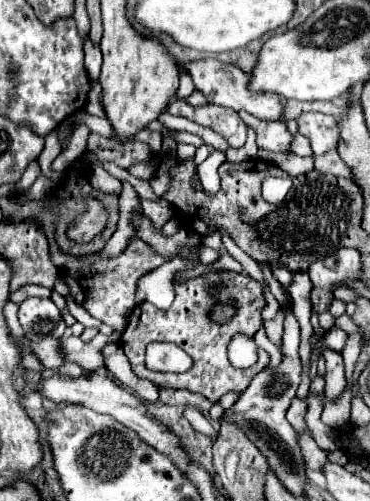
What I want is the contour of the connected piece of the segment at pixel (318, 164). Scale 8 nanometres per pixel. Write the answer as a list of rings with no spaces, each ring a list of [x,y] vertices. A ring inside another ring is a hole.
[[[329,151],[327,155],[321,155],[321,157],[313,157],[315,159],[315,169],[321,171],[321,173],[329,173],[329,175],[335,175],[335,177],[345,177],[345,179],[353,179],[353,171],[351,167],[339,157],[337,151]]]

